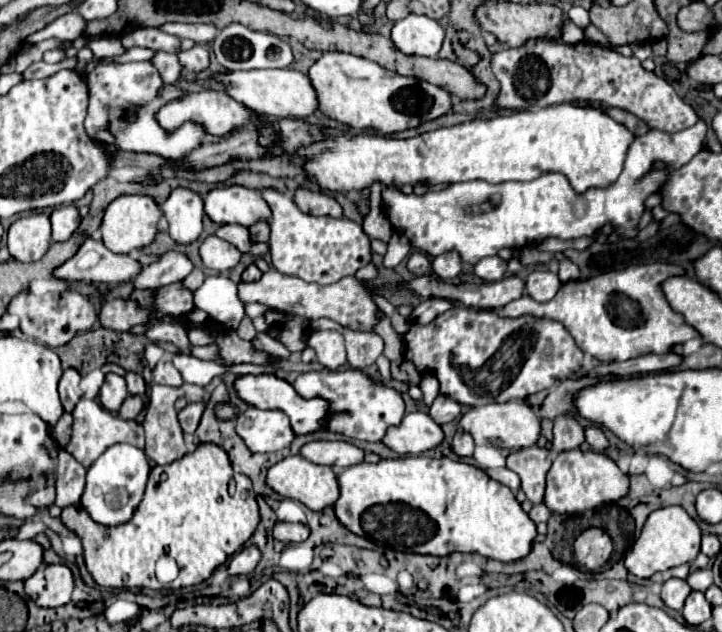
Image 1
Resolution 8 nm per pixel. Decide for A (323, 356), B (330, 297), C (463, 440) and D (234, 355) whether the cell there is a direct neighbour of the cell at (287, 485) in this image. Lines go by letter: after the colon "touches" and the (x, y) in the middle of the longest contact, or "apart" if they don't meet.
A: apart
B: apart
C: apart
D: apart

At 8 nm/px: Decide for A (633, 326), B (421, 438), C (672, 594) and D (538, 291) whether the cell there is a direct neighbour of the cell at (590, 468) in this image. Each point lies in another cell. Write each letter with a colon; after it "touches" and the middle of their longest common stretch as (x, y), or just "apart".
A: apart
B: apart
C: apart
D: apart

